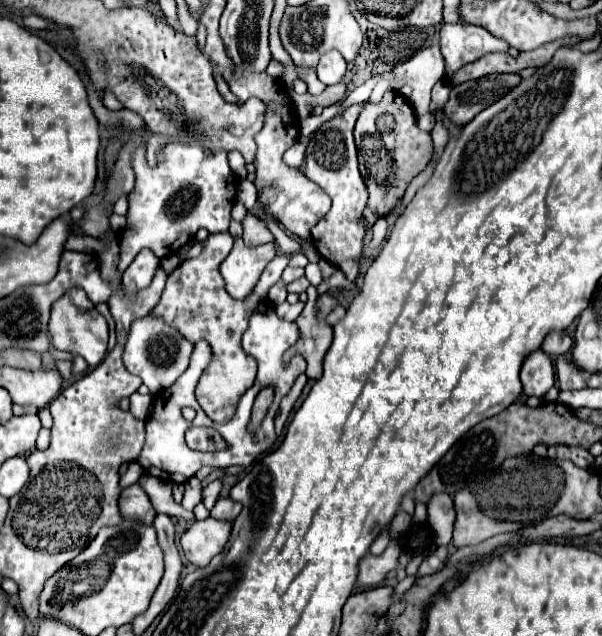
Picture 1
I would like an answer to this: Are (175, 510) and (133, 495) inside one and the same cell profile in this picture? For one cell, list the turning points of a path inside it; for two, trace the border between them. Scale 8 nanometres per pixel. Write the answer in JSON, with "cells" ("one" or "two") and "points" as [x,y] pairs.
{"cells":"two","points":[[137,483],[144,489],[144,492],[146,492],[146,494],[150,497],[150,500],[153,502],[154,508],[157,510],[157,513]]}

